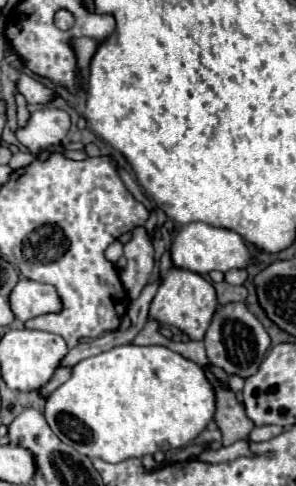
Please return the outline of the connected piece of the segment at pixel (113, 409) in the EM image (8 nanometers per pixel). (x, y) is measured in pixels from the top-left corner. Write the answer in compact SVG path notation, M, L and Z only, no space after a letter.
M131 343L79 361L71 369L69 381L57 387L45 403L45 419L63 443L87 457L99 457L107 463L121 463L131 457L185 447L207 427L213 419L213 411L215 393L197 363L161 345L139 347Z

